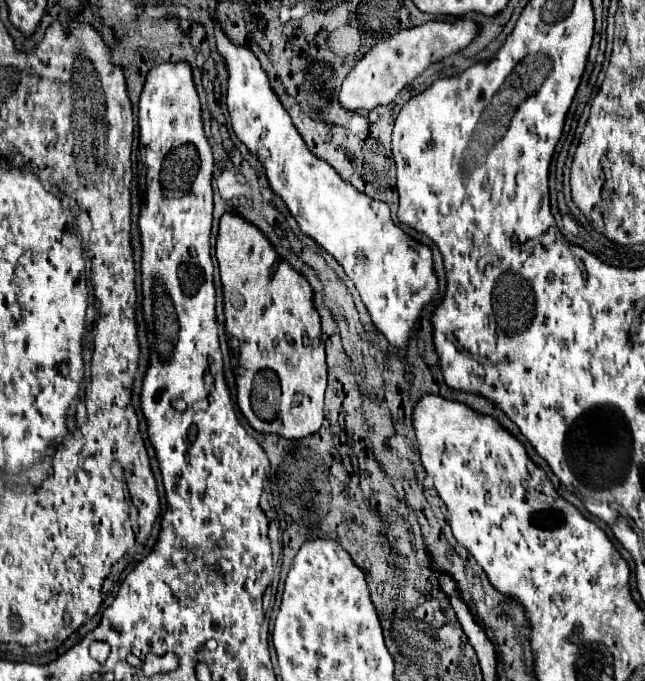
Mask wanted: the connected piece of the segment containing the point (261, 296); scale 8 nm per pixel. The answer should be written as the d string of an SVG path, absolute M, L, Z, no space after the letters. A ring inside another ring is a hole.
M227 212L223 214L221 218L221 224L219 224L219 236L217 236L217 260L219 260L219 270L221 270L221 282L223 282L223 292L225 292L225 330L227 334L231 334L233 338L241 340L241 348L239 348L239 356L241 356L241 368L239 368L239 376L237 376L237 402L239 402L239 408L243 412L243 416L249 420L249 424L259 430L259 432L273 432L273 434L279 434L283 438L305 438L313 432L317 432L323 424L323 394L325 394L325 388L327 388L327 362L325 362L325 344L321 342L321 316L315 308L315 302L313 302L313 288L311 284L307 282L307 278L297 272L289 262L281 260L275 246L271 244L271 240L255 226L251 224L249 220L245 220L241 214L235 214L235 212ZM303 332L309 334L309 342L303 344Z

